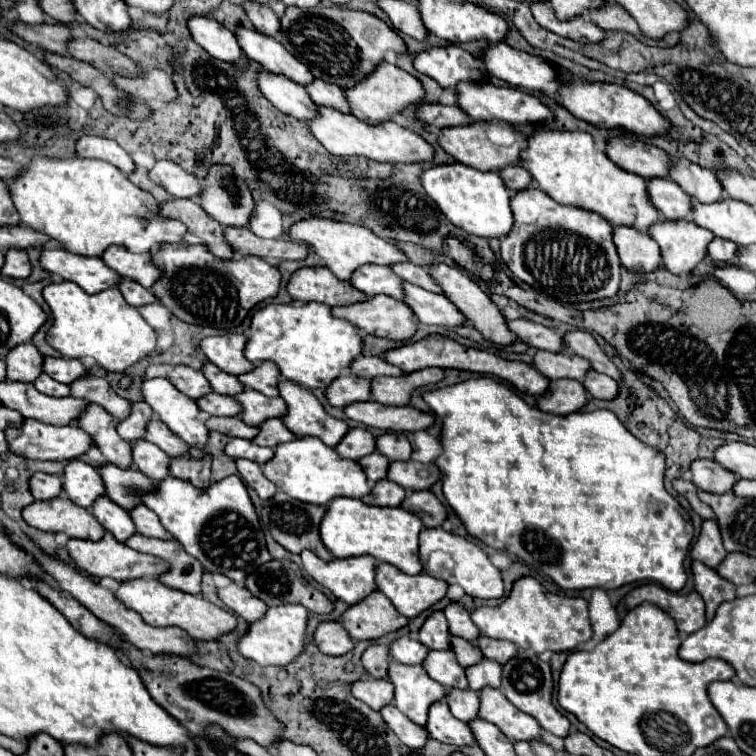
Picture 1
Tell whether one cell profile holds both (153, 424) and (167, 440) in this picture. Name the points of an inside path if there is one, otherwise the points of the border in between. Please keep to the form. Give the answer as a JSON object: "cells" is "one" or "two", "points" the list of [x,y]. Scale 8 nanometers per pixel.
{"cells":"one","points":[[158,434]]}

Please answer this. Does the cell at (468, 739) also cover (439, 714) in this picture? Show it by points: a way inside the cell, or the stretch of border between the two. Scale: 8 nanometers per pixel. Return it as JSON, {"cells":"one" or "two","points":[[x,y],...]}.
{"cells":"one","points":[[468,737],[441,723]]}

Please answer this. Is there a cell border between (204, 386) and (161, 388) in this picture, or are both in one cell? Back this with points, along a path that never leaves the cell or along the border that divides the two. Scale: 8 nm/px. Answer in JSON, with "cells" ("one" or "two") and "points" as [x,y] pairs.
{"cells":"two","points":[[145,378],[169,378],[174,387],[178,388],[178,391],[197,400]]}

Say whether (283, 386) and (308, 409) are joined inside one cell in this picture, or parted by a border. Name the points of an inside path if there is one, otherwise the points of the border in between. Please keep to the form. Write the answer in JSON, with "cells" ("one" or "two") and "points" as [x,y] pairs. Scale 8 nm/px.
{"cells":"one","points":[[306,401]]}

